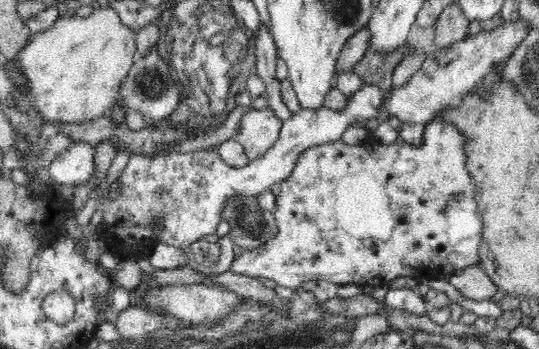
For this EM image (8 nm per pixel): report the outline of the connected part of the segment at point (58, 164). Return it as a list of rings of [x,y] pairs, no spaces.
[[[82,141],[60,151],[49,165],[54,183],[77,186],[88,181],[93,176],[94,152],[94,145]]]

